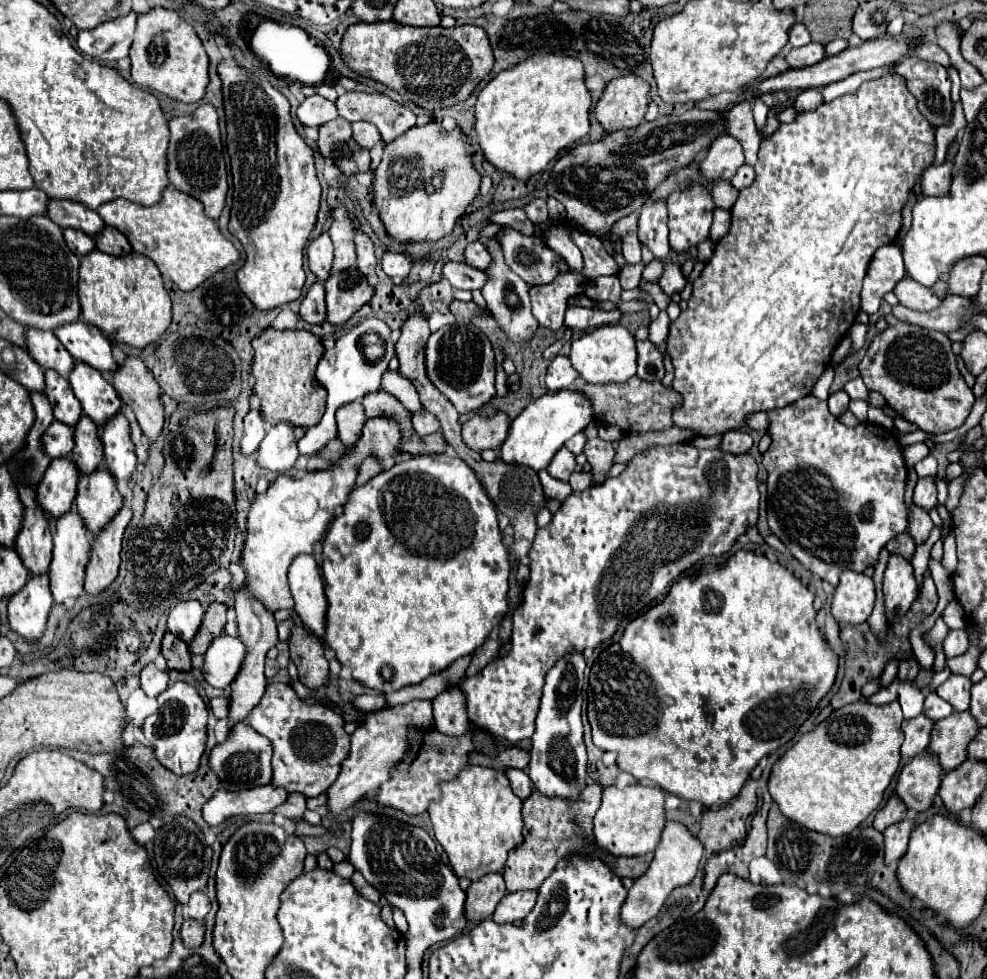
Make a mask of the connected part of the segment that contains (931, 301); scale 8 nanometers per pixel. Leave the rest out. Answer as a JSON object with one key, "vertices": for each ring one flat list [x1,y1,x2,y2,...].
{"vertices":[[909,277,901,279,901,283,897,283,893,293,897,295,901,305,905,305,913,311,933,311,941,305,941,299,931,289,923,287,921,283,917,283]]}

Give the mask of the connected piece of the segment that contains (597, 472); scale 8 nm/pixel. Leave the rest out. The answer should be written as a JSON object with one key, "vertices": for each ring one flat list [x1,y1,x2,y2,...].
{"vertices":[[591,439,585,443,583,453,587,455,587,461,591,465,591,475,593,483,599,485,607,479,607,473,613,467,613,457,615,457,615,443,603,441,603,439]]}

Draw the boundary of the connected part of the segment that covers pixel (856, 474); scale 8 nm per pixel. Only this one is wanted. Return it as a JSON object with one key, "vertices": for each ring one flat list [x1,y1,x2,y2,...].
{"vertices":[[813,395,767,415,771,421,769,435,773,439,767,453,763,453,763,465,769,473,769,527,805,569,835,587,845,569,865,571,875,565,885,543,907,531,907,507,903,501,907,465,903,447,897,435,881,425,861,423,857,427,845,427,829,413,827,401,819,401]]}

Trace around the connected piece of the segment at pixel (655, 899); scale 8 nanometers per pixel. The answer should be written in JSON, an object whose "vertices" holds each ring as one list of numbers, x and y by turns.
{"vertices":[[669,821,663,829,661,843,655,849,655,857,653,857,649,869,645,871,645,875,635,879,633,887,627,893,627,899,621,907,621,921,625,925,629,925,629,929,639,929,643,923,647,923,651,917,655,917,659,913,659,909,663,907,665,899,669,897,669,893,675,887,687,885,695,877,699,861,701,861,701,853,703,853,703,845,699,843,699,839,693,837,685,829,685,825]]}

